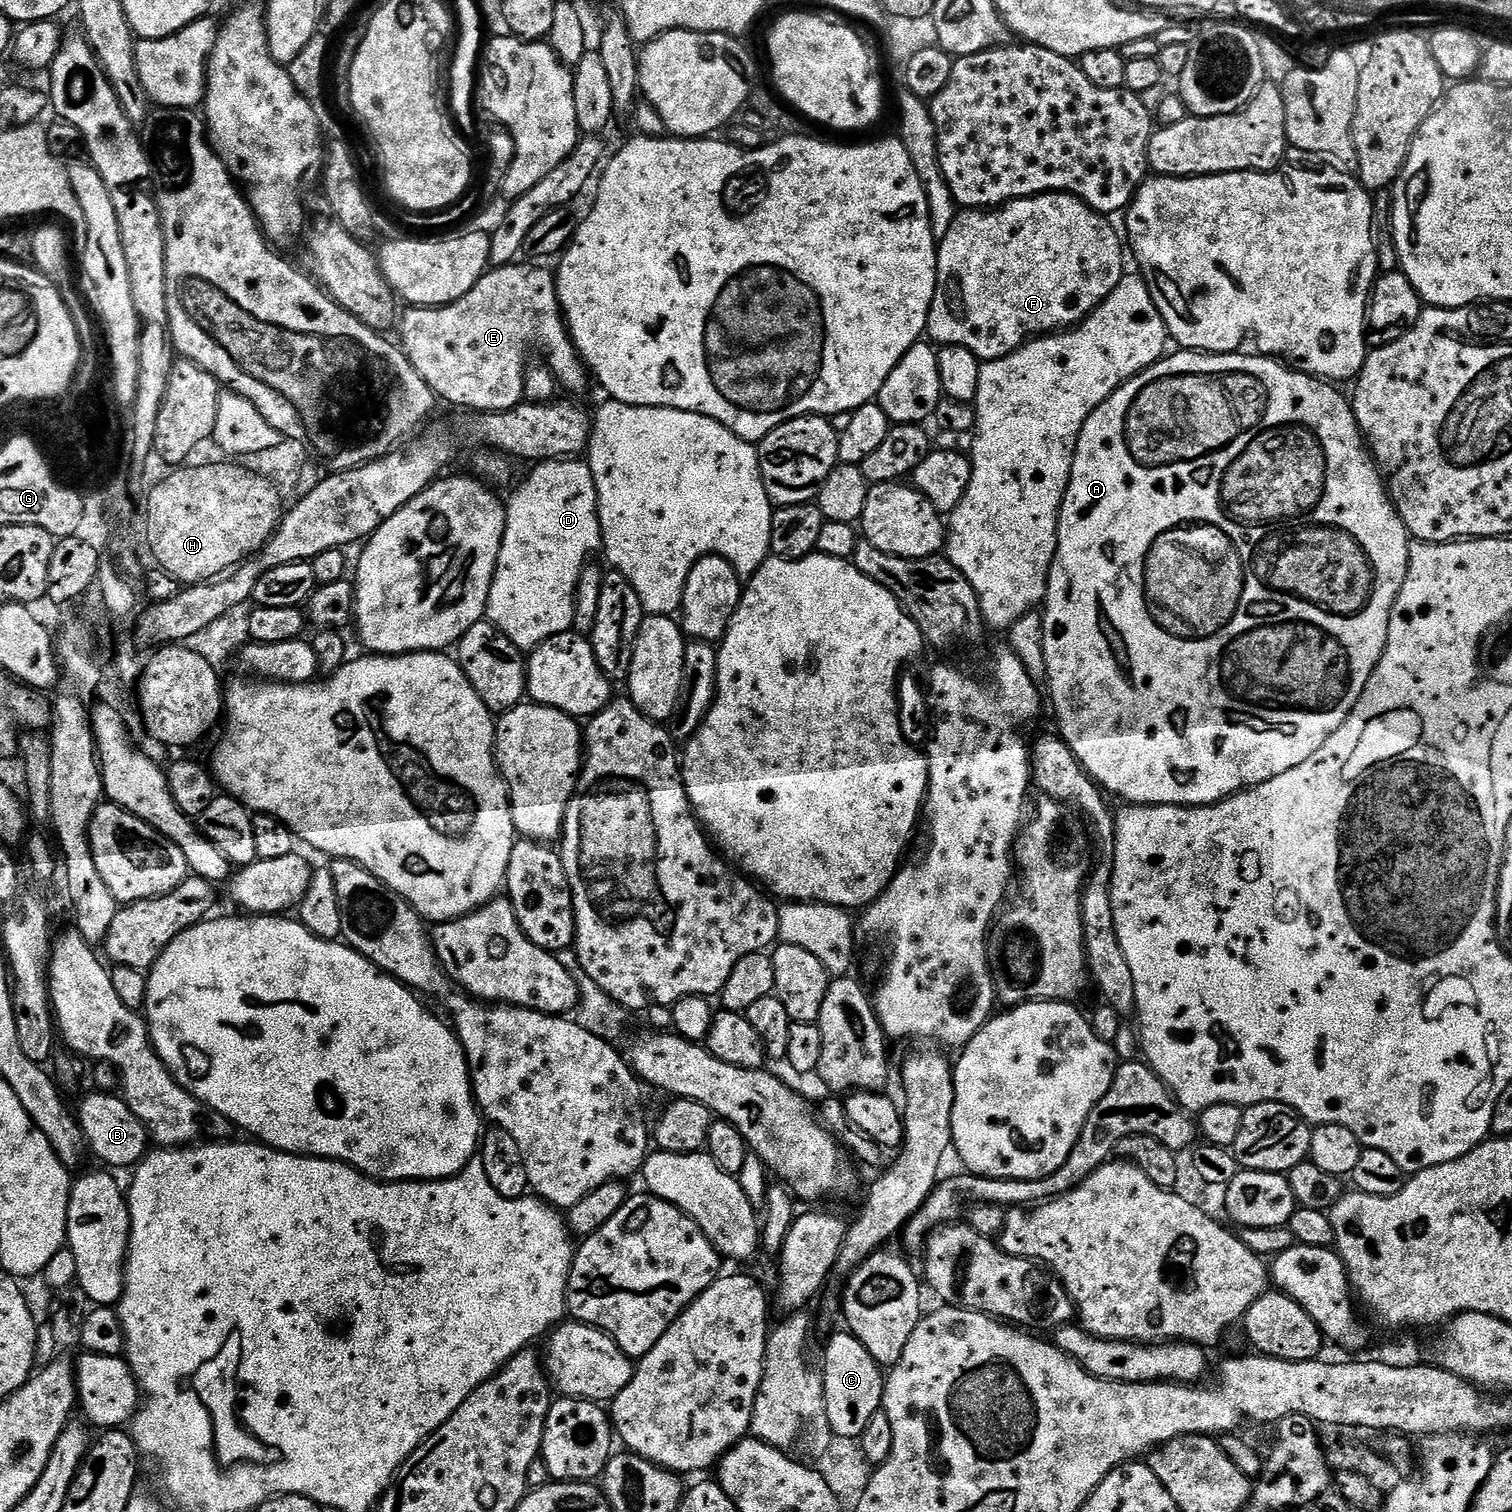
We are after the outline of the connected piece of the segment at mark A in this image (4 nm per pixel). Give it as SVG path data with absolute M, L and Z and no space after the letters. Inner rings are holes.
M1176 350L1176 353L1174 353L1174 354L1173 354L1173 356L1171 356L1171 354L1168 354L1168 355L1165 355L1165 356L1164 356L1164 357L1163 357L1163 358L1162 358L1162 359L1161 359L1161 360L1159 360L1159 362L1158 362L1158 363L1157 363L1157 364L1151 364L1151 366L1149 366L1149 368L1147 368L1147 370L1145 370L1145 371L1144 371L1144 372L1139 372L1139 373L1138 373L1138 375L1136 375L1136 376L1133 376L1133 377L1132 377L1132 379L1131 379L1131 380L1127 380L1127 381L1126 381L1126 382L1125 382L1125 384L1124 384L1124 385L1123 385L1123 386L1122 386L1122 387L1120 387L1120 388L1119 388L1119 390L1117 390L1117 391L1116 391L1116 392L1115 392L1115 393L1114 393L1114 394L1113 394L1113 395L1112 395L1112 396L1108 396L1108 397L1107 397L1107 398L1106 398L1106 402L1102 402L1102 403L1101 403L1101 404L1099 404L1099 406L1097 406L1097 408L1096 408L1096 409L1095 409L1095 410L1094 410L1094 411L1092 411L1092 412L1091 412L1091 414L1090 414L1090 415L1089 415L1089 416L1088 416L1088 417L1087 417L1087 418L1086 418L1086 422L1085 422L1085 423L1084 423L1084 425L1083 425L1083 426L1082 426L1082 430L1081 430L1081 431L1080 431L1080 437L1079 437L1079 438L1078 438L1078 442L1077 442L1077 443L1076 443L1076 453L1075 453L1075 454L1074 454L1074 458L1073 458L1073 459L1072 459L1072 473L1071 473L1071 474L1070 474L1070 482L1069 482L1069 483L1068 483L1068 489L1067 489L1067 490L1066 490L1066 494L1065 494L1065 495L1064 495L1064 501L1063 501L1063 502L1062 502L1062 506L1061 506L1061 507L1060 507L1060 521L1059 521L1059 522L1058 522L1058 530L1057 530L1057 531L1056 531L1056 557L1055 557L1055 558L1054 558L1054 562L1053 562L1053 563L1052 563L1052 569L1051 569L1051 570L1050 570L1050 574L1049 574L1049 575L1048 575L1048 589L1047 589L1047 590L1046 590L1046 594L1045 594L1045 595L1044 595L1044 602L1043 602L1043 605L1042 605L1042 615L1043 615L1043 617L1044 617L1044 657L1045 657L1045 658L1046 658L1046 685L1047 685L1047 684L1048 684L1048 692L1049 692L1049 694L1050 694L1050 695L1052 695L1052 708L1053 708L1053 710L1054 710L1054 711L1056 711L1056 720L1057 720L1057 722L1058 722L1058 723L1060 723L1060 729L1058 729L1058 732L1059 732L1059 735L1060 735L1060 736L1061 736L1061 737L1062 737L1062 739L1064 739L1064 741L1065 741L1065 742L1067 742L1067 743L1068 743L1068 745L1069 745L1069 746L1070 746L1070 750L1071 750L1071 751L1072 751L1072 752L1073 752L1073 753L1074 753L1074 754L1075 754L1075 756L1077 756L1077 758L1079 758L1079 760L1080 760L1080 765L1082 765L1082 767L1083 767L1083 768L1085 768L1085 770L1087 770L1087 772L1088 772L1088 774L1089 774L1089 776L1091 776L1091 777L1092 777L1092 779L1093 779L1093 780L1095 780L1095 781L1096 781L1096 783L1097 783L1097 784L1099 784L1099 785L1100 785L1100 787L1101 787L1101 789L1103 789L1103 791L1104 791L1104 792L1105 792L1105 793L1108 793L1108 794L1111 794L1111 792L1113 792L1113 794L1114 794L1114 795L1116 795L1116 796L1121 796L1121 798L1122 798L1122 799L1124 799L1124 802L1127 802L1127 803L1128 803L1128 804L1129 804L1129 805L1133 805L1133 804L1182 804L1182 805L1185 805L1185 806L1199 806L1199 805L1202 805L1202 804L1216 804L1216 803L1218 803L1218 801L1220 801L1220 800L1224 800L1224 799L1226 799L1226 797L1227 797L1227 796L1235 796L1235 795L1236 795L1236 793L1238 793L1238 792L1242 792L1242 791L1244 791L1244 789L1245 789L1245 788L1252 788L1252 787L1253 787L1253 786L1254 786L1254 785L1255 785L1255 784L1261 784L1261 783L1262 783L1262 782L1266 782L1266 781L1267 781L1267 780L1269 780L1269 779L1270 779L1270 778L1278 778L1278 774L1286 774L1286 770L1294 770L1294 769L1295 769L1295 768L1297 768L1297 767L1298 767L1298 766L1302 766L1302 762L1306 762L1306 758L1310 758L1310 754L1314 754L1314 753L1315 753L1315 752L1317 752L1317 751L1318 751L1318 750L1319 750L1319 749L1320 749L1320 747L1321 747L1321 746L1322 746L1322 745L1324 745L1324 743L1325 743L1325 742L1326 742L1326 738L1330 738L1330 737L1331 737L1331 736L1332 736L1332 735L1333 735L1333 734L1334 734L1334 730L1338 730L1338 726L1342 726L1342 722L1346 722L1346 718L1347 718L1347 717L1348 717L1348 716L1349 716L1349 714L1351 714L1351 713L1352 713L1352 708L1353 708L1353 706L1354 706L1354 705L1356 705L1356 703L1357 703L1357 702L1358 702L1358 698L1359 698L1359 697L1360 697L1360 695L1361 695L1361 694L1362 694L1362 690L1363 690L1363 689L1364 689L1364 687L1365 687L1365 686L1366 686L1366 682L1367 682L1367 681L1368 681L1368 679L1369 679L1369 678L1370 678L1370 674L1371 674L1371 673L1372 673L1372 671L1373 671L1373 670L1374 670L1374 669L1375 669L1375 668L1376 668L1376 667L1377 667L1377 666L1378 666L1378 662L1379 662L1379 661L1380 661L1380 659L1381 659L1381 658L1382 658L1382 654L1383 654L1383 653L1384 653L1384 647L1385 647L1385 646L1386 646L1386 642L1387 642L1387 641L1388 641L1388 627L1389 627L1389 626L1390 626L1390 614L1391 614L1391 613L1392 613L1392 607L1393 607L1393 606L1394 606L1394 602L1395 602L1395 601L1396 601L1396 599L1397 599L1397 598L1398 598L1398 594L1399 594L1399 593L1400 593L1400 591L1401 591L1401 590L1402 590L1402 582L1403 582L1403 581L1404 581L1404 579L1405 579L1405 578L1406 578L1406 574L1407 574L1407 573L1408 573L1408 546L1409 546L1409 543L1410 543L1410 537L1409 537L1409 534L1408 534L1408 527L1407 527L1407 526L1405 526L1405 525L1404 525L1404 523L1403 523L1403 522L1402 522L1402 518L1401 518L1401 517L1400 517L1400 515L1398 515L1398 514L1397 514L1397 512L1396 512L1396 508L1395 508L1395 507L1394 507L1394 505L1393 505L1393 504L1392 504L1392 497L1391 497L1391 496L1389 496L1389 494L1388 494L1388 489L1387 489L1387 487L1386 487L1386 485L1385 485L1385 483L1384 483L1384 477L1383 477L1383 476L1381 476L1381 475L1380 475L1380 469L1379 469L1379 468L1377 468L1377 467L1376 467L1376 462L1375 462L1375 460L1373 460L1373 458L1372 458L1372 453L1371 453L1371 451L1370 451L1370 449L1369 449L1369 447L1368 447L1368 445L1367 445L1367 443L1366 443L1366 441L1365 441L1365 439L1364 439L1364 434L1363 434L1363 432L1361 432L1361 430L1360 430L1360 427L1359 427L1359 426L1358 426L1358 422L1357 422L1357 421L1356 421L1356 415L1355 415L1355 414L1354 414L1354 410L1353 410L1353 409L1352 409L1352 405L1351 405L1351 403L1350 403L1350 400L1349 400L1349 397L1348 397L1348 396L1347 396L1347 395L1345 395L1345 393L1344 393L1344 396L1343 396L1343 394L1342 394L1342 393L1340 393L1340 392L1339 392L1339 390L1338 390L1338 389L1336 389L1336 388L1339 388L1339 387L1336 387L1336 386L1333 386L1333 385L1332 385L1332 384L1331 384L1331 383L1328 383L1328 382L1325 382L1325 381L1324 381L1324 380L1323 380L1323 379L1320 379L1320 378L1317 378L1317 377L1315 377L1315 376L1307 376L1307 374L1305 374L1305 373L1304 373L1304 372L1298 372L1298 371L1296 371L1296 369L1295 369L1295 368L1293 368L1293 367L1291 367L1291 366L1285 366L1285 365L1284 365L1284 364L1283 364L1283 363L1281 363L1281 361L1280 361L1280 360L1279 360L1279 359L1276 359L1276 358L1269 358L1269 357L1267 357L1267 356L1261 356L1261 355L1259 355L1259 354L1251 354L1251 355L1252 355L1252 356L1244 356L1244 355L1245 355L1245 354L1209 354L1209 353L1207 353L1207 352L1193 352L1193 351L1191 351L1191 350Z

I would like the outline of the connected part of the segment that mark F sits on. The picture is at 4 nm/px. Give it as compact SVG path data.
M1044 192L1041 196L1023 196L1020 200L1010 200L1007 204L1001 204L991 210L961 211L949 224L948 231L943 233L936 250L936 293L928 315L927 339L940 346L957 344L970 350L982 362L987 362L1010 355L1041 334L1055 334L1079 324L1091 312L1096 311L1100 303L1116 289L1120 279L1126 275L1124 268L1126 248L1122 243L1121 233L1119 236L1108 220L1111 219L1107 215L1095 212L1089 204L1084 204L1069 192Z

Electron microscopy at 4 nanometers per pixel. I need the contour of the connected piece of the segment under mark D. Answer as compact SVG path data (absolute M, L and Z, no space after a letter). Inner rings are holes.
M580 458L541 460L533 468L536 469L520 485L517 483L511 489L511 491L513 490L512 497L507 497L506 507L504 509L504 533L502 534L500 549L498 550L498 560L492 578L492 585L488 591L488 605L486 607L487 623L493 624L501 634L506 638L510 638L510 642L515 648L521 650L534 649L552 636L562 634L573 627L576 618L576 584L580 580L580 573L584 571L586 565L591 561L588 559L595 552L597 555L602 548L600 543L600 523L598 522L598 516L596 514L596 487L594 486L594 478L590 474L587 463Z

